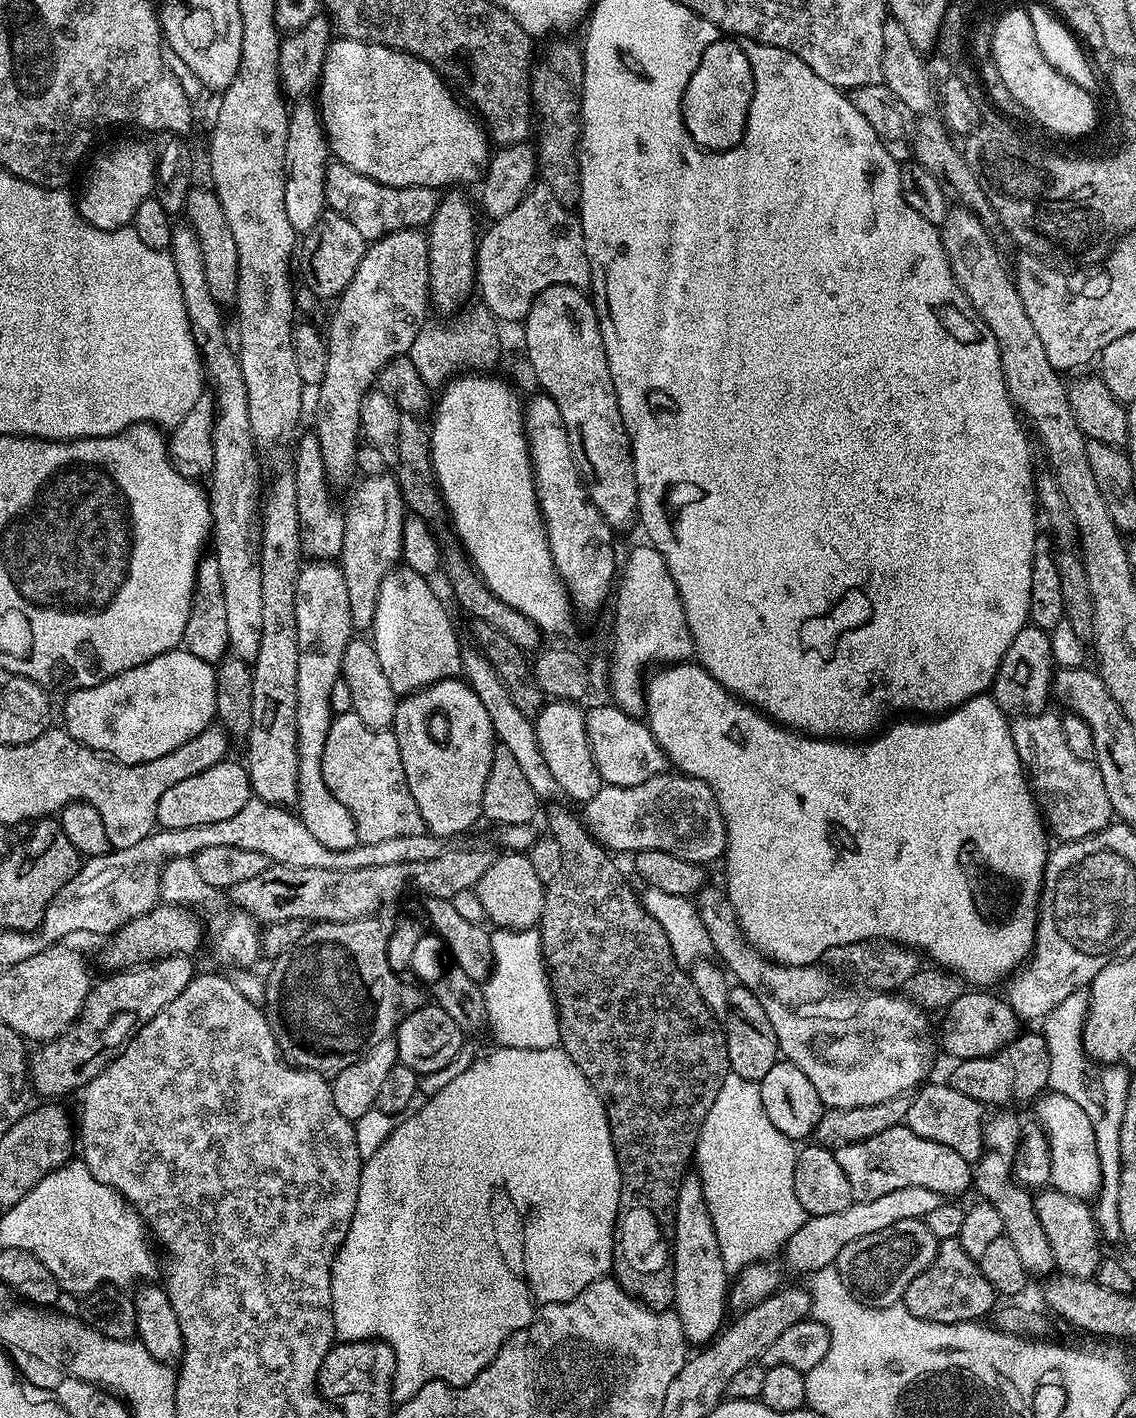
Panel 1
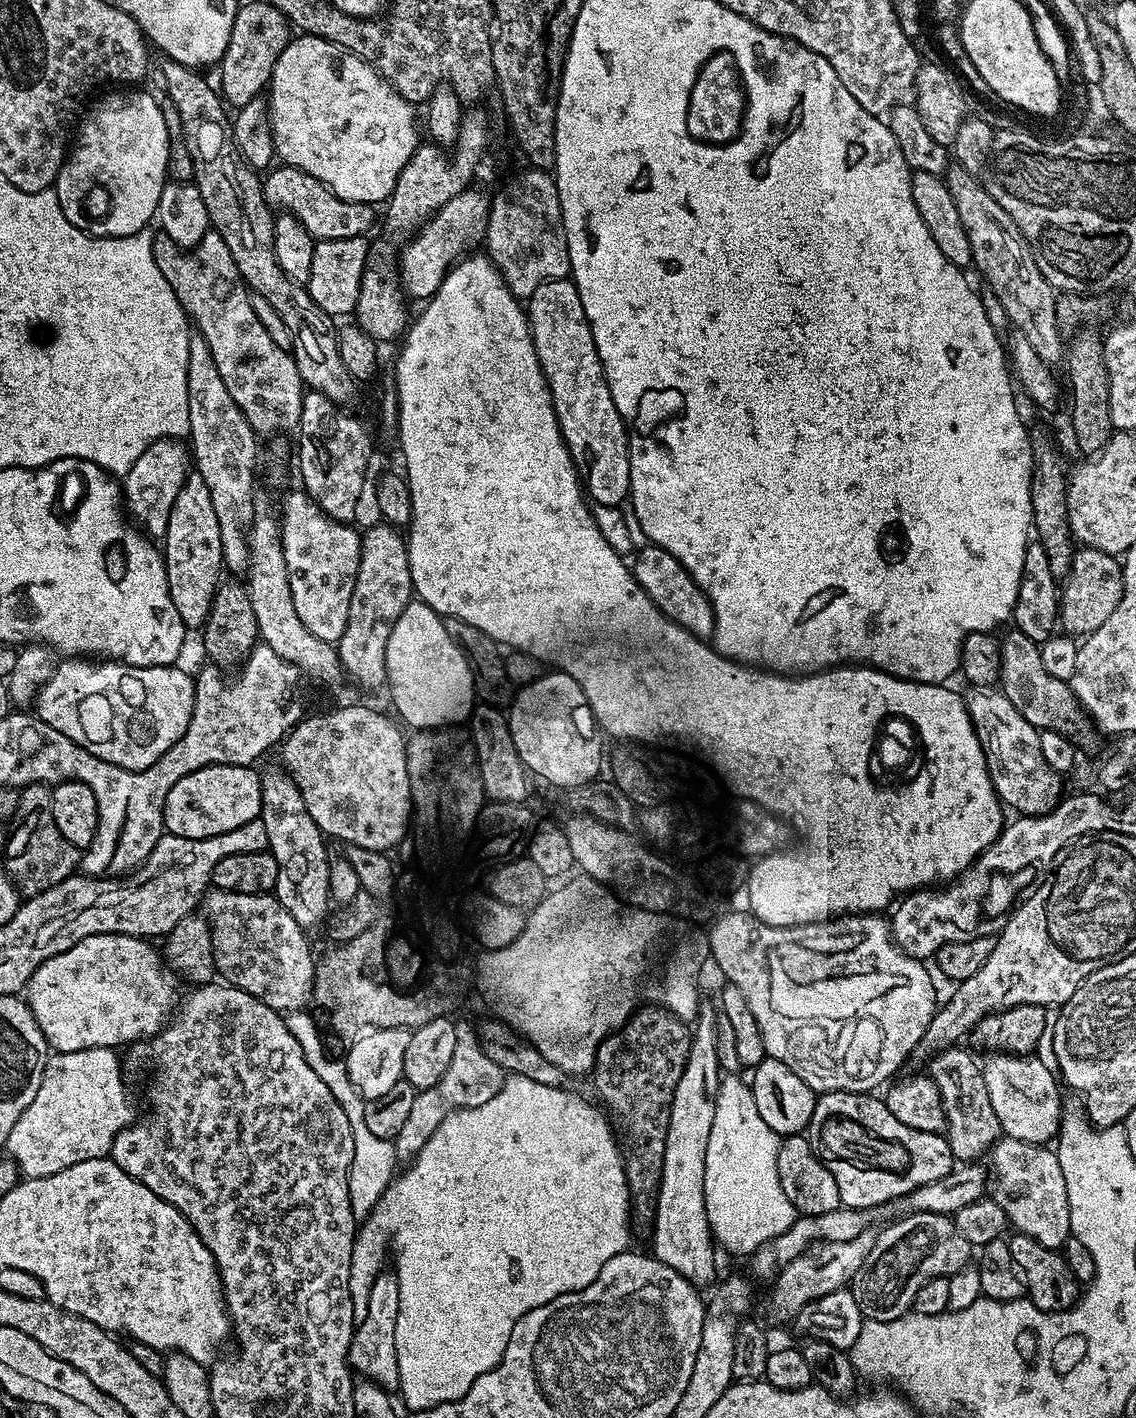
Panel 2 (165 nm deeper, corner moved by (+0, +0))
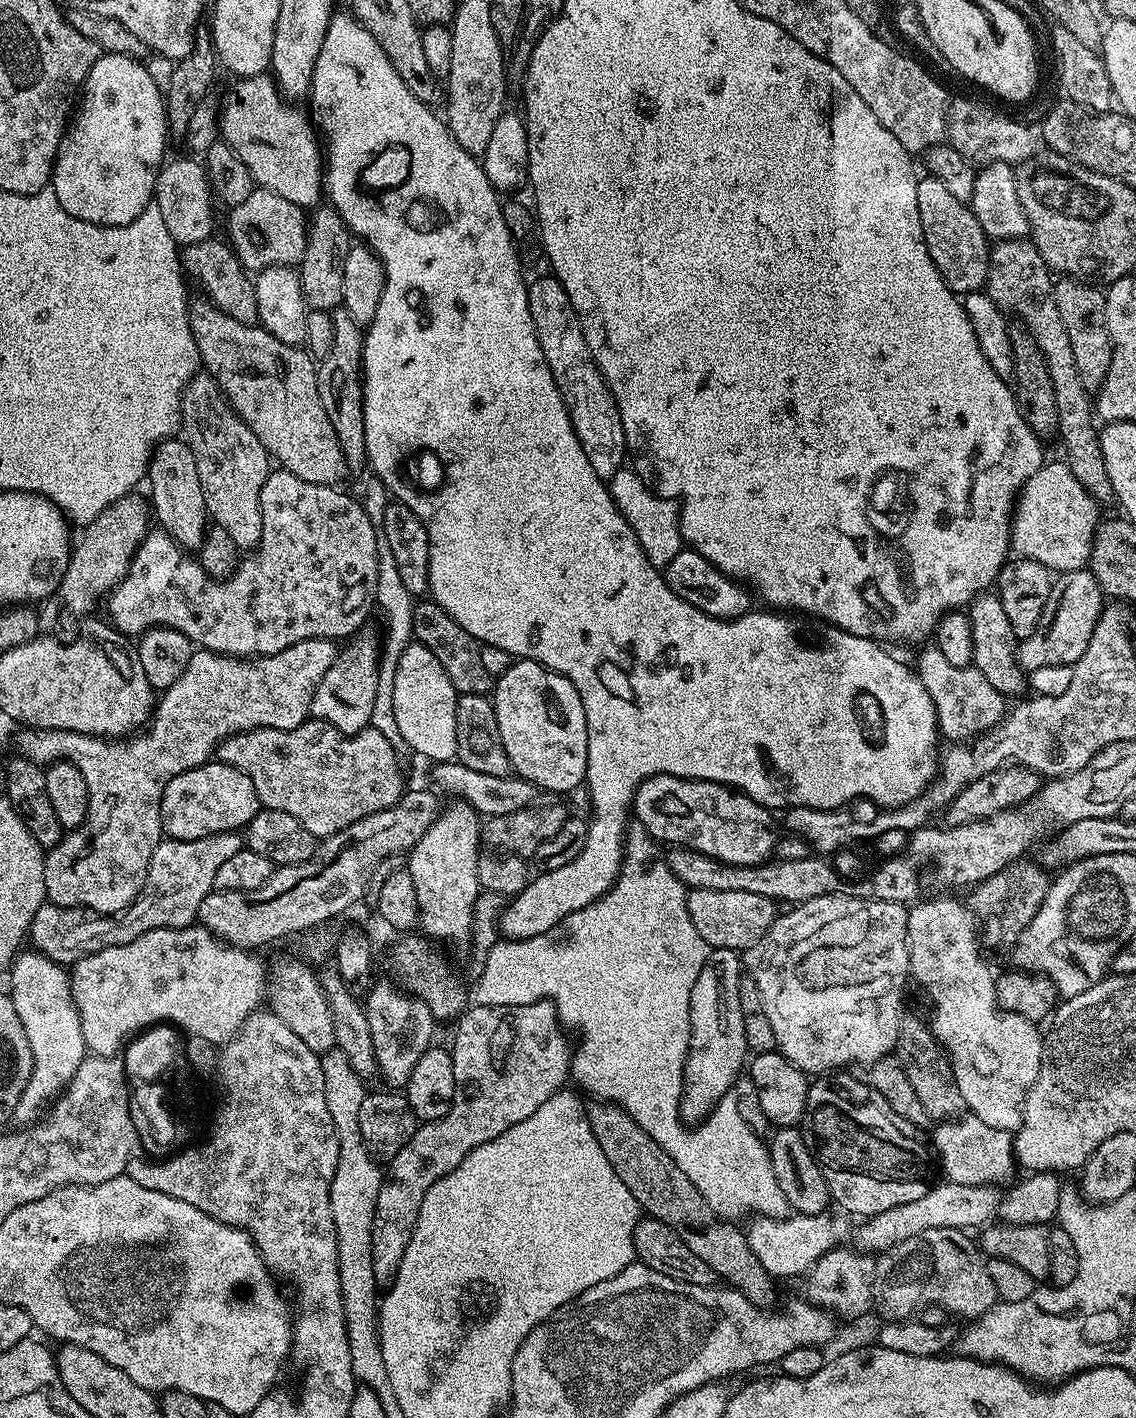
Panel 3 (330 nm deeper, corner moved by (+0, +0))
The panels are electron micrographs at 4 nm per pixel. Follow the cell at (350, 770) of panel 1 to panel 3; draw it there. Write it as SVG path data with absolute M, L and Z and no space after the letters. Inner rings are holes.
M307 719L290 730L255 728L238 732L216 745L215 759L242 770L254 782L261 805L286 814L294 814L314 838L323 838L374 814L378 810L393 808L399 804L406 791L405 778L395 760L394 750L385 735L374 727L363 728L353 736L343 736L338 729L324 720Z

